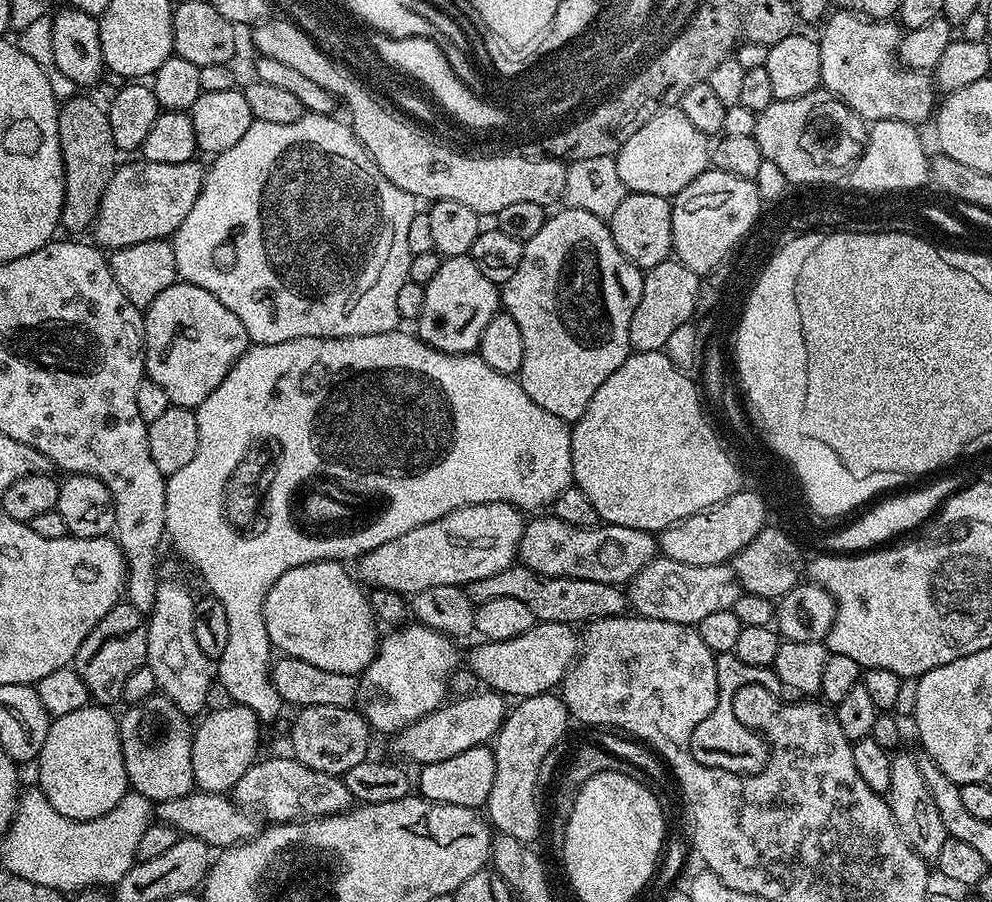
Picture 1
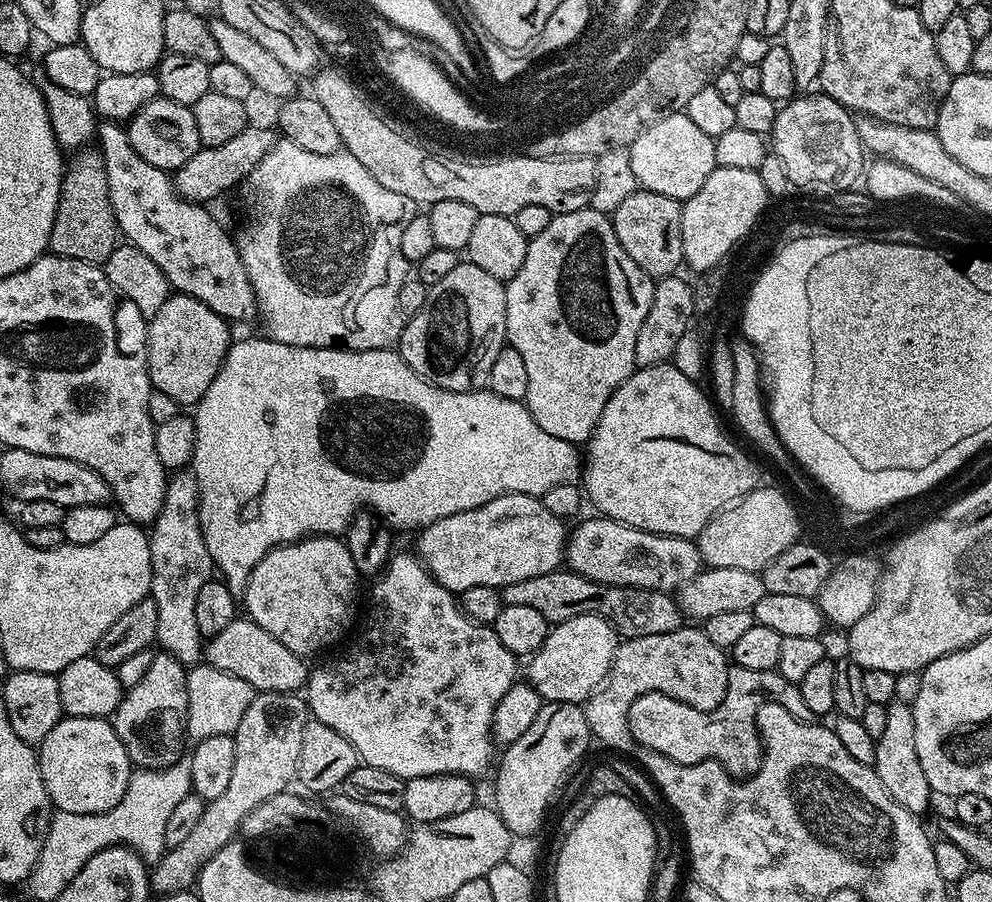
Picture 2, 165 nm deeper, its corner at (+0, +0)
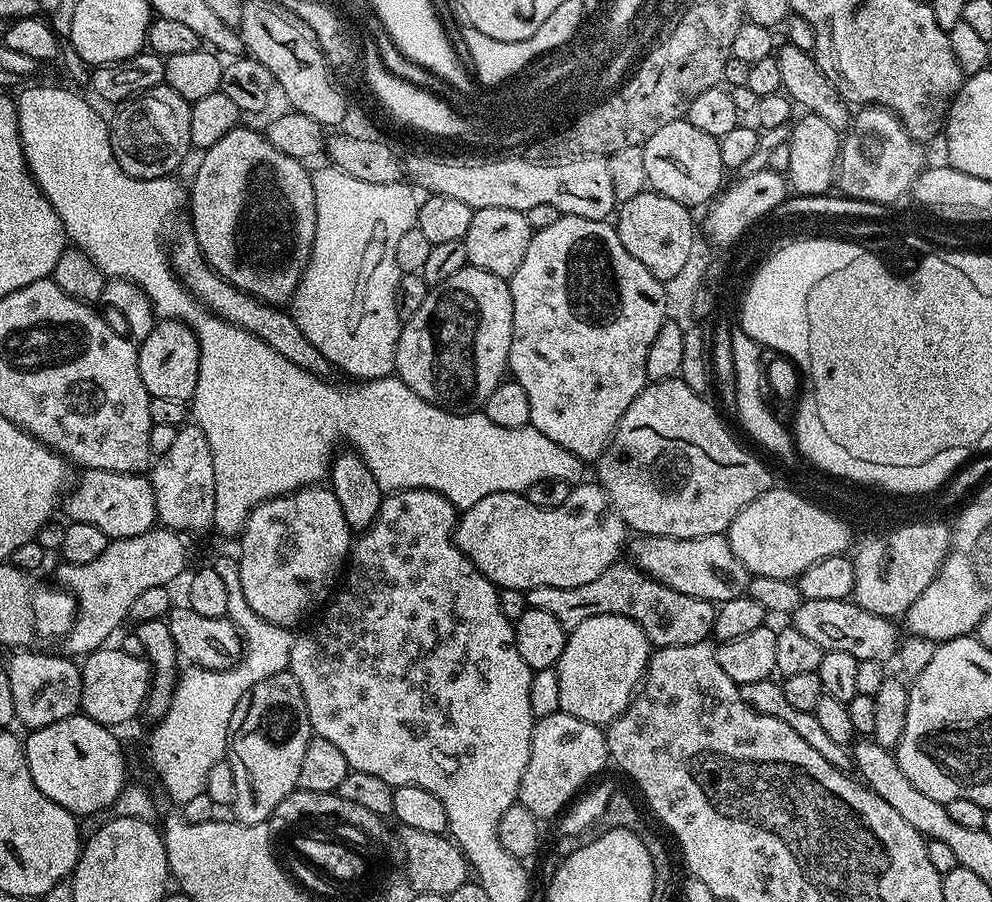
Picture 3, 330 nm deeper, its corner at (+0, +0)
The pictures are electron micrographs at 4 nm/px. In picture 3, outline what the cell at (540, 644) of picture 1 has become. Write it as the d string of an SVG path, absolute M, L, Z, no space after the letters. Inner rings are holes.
M602 614L586 618L582 626L568 632L568 641L562 650L562 658L556 663L556 673L560 675L560 711L582 718L582 722L607 726L618 719L631 705L648 671L648 658L654 651L649 644L642 626L625 616Z

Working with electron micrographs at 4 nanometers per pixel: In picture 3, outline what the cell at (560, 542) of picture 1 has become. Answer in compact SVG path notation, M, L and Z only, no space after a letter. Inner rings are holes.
M710 534L706 538L693 540L637 535L627 541L626 556L647 576L670 586L670 590L690 594L699 600L711 600L717 606L730 598L745 595L750 588L750 573L742 562L738 562L724 534Z

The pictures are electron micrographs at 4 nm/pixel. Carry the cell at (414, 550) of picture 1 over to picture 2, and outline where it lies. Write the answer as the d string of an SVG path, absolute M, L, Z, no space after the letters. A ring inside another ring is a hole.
M508 492L474 510L450 514L450 518L438 518L438 522L419 529L417 536L420 537L414 548L420 561L438 583L454 594L465 592L474 586L490 586L502 590L510 586L510 582L522 582L525 578L538 578L538 574L550 574L565 563L565 521L554 518L554 514L542 506L539 498L517 492Z

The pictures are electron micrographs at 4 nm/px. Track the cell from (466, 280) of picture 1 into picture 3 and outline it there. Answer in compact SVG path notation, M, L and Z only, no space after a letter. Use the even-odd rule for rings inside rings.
M466 267L458 270L446 282L435 285L429 291L426 302L422 302L414 318L403 321L396 347L396 370L414 394L426 398L426 402L437 404L453 412L474 412L483 409L486 398L505 379L512 341L514 306L509 281L481 268Z

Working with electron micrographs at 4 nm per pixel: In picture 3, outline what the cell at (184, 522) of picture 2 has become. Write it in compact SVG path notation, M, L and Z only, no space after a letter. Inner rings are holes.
M189 422L177 428L170 450L155 457L150 468L150 479L156 503L156 519L163 527L185 534L204 532L207 528L213 527L216 505L214 502L214 454L210 454L210 442L206 442L206 434L202 434L197 424Z

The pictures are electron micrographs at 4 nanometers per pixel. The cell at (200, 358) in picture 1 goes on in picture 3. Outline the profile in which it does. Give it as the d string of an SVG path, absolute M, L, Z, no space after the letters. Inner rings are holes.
M160 320L146 338L138 344L138 370L146 382L148 395L158 398L178 398L191 401L198 386L200 347L192 329L181 320Z

